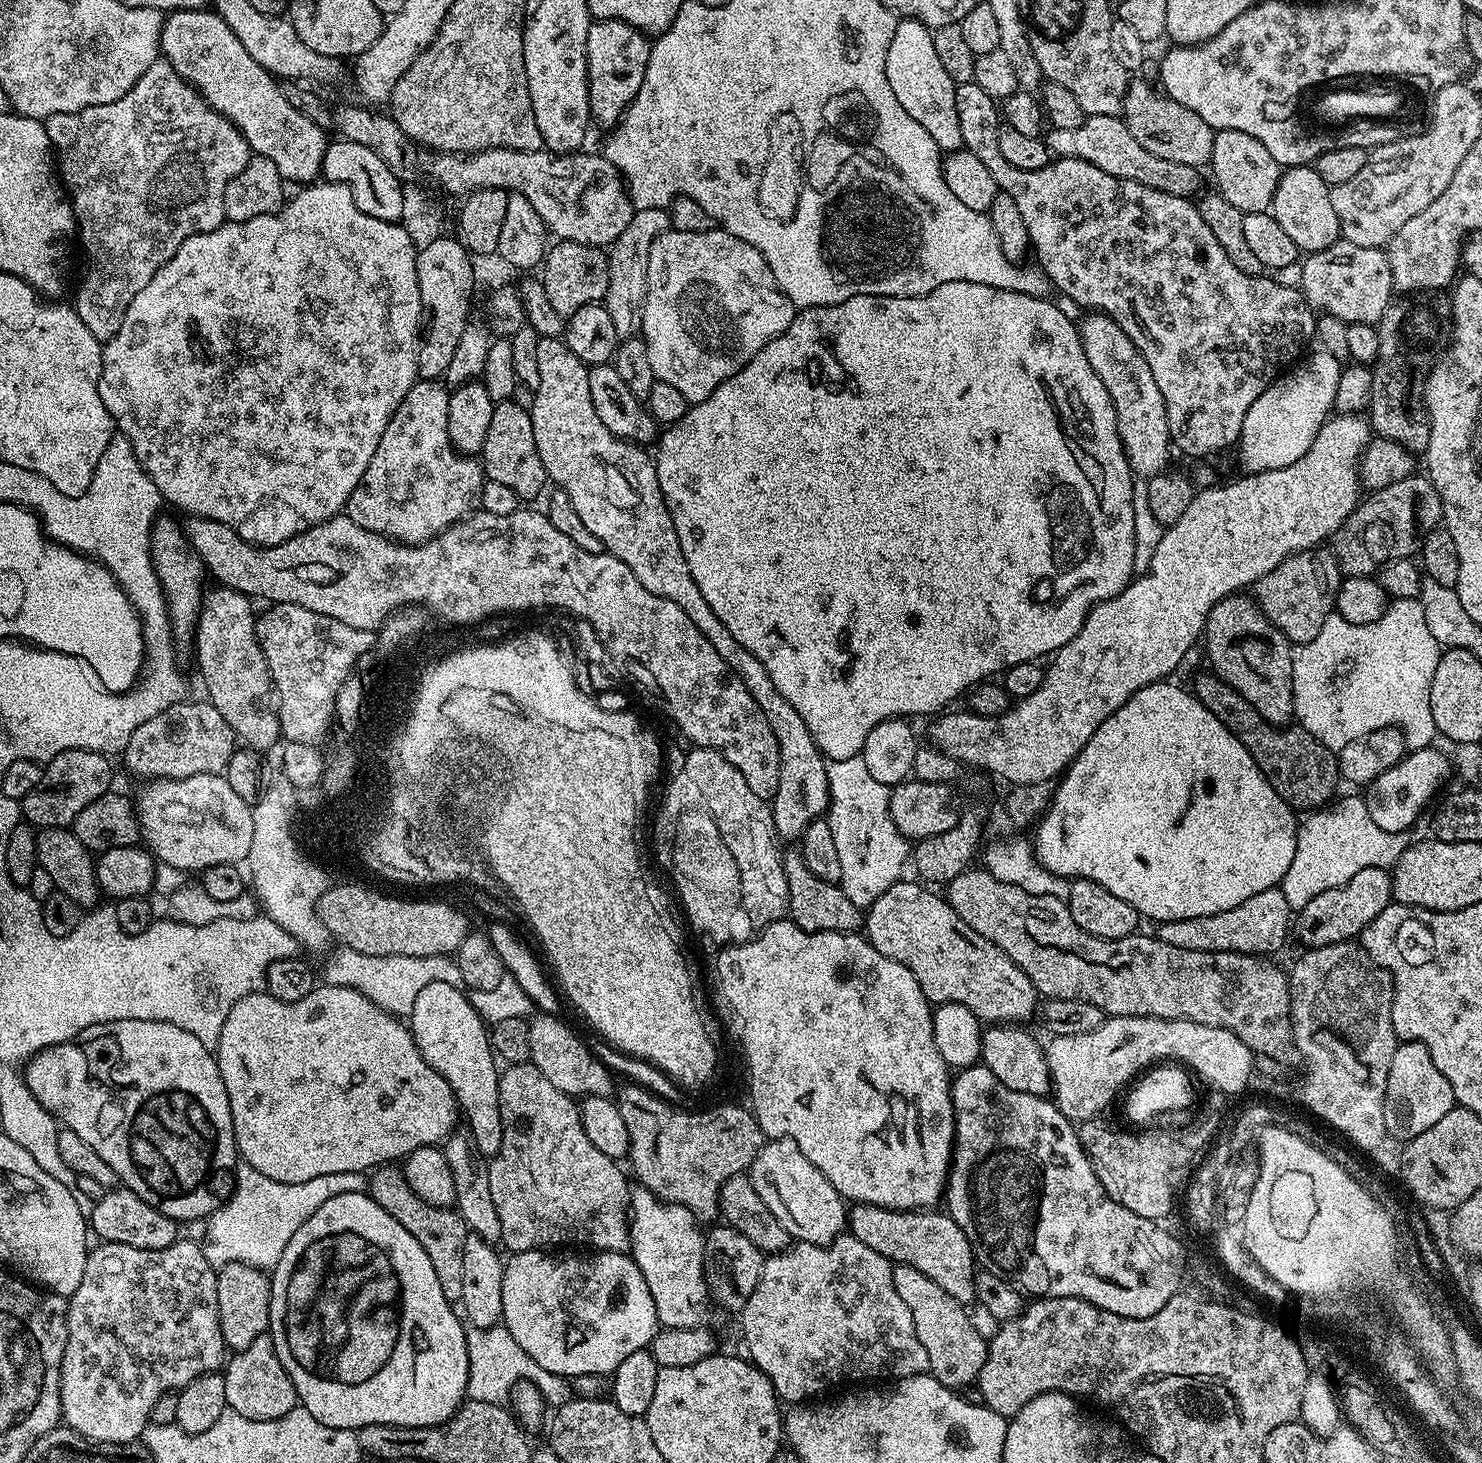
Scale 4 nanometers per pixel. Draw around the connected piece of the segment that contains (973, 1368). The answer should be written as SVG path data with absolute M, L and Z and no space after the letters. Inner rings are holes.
M897 1264L893 1267L894 1290L910 1306L910 1318L914 1318L914 1330L918 1334L918 1342L922 1342L926 1355L930 1358L928 1372L942 1386L953 1390L965 1390L977 1383L980 1371L986 1362L988 1341L974 1330L969 1316L969 1309L959 1304L938 1282L926 1278L922 1270L914 1270L914 1266Z

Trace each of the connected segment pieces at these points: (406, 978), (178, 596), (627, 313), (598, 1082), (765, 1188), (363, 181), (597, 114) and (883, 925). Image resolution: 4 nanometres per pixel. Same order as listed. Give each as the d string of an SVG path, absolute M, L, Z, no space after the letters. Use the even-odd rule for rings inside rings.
M337 945L326 958L322 970L327 985L356 989L384 1012L398 1018L411 1015L414 1001L423 987L431 982L447 982L455 988L464 988L464 979L453 957L442 955L389 955L362 954L352 947Z
M157 519L152 525L152 561L158 582L168 603L168 618L172 622L172 639L177 645L191 645L196 631L200 602L206 590L206 569L198 554L184 537L183 527L172 520Z
M638 208L633 211L626 230L607 249L610 282L606 286L603 306L614 322L617 337L627 338L640 332L644 299L648 293L648 251L658 234L667 232L670 216L663 208Z
M536 1014L528 1020L528 1037L530 1038L530 1062L553 1086L565 1092L573 1098L586 1096L607 1096L611 1097L614 1092L612 1088L612 1076L608 1068L592 1056L592 1052L563 1024L556 1014Z
M783 1136L780 1140L769 1139L762 1150L754 1158L750 1169L750 1179L754 1190L758 1190L758 1198L766 1202L766 1210L782 1222L789 1237L796 1242L811 1244L830 1244L846 1228L846 1201L838 1190L798 1150L798 1142Z
M343 138L333 139L324 151L320 171L327 183L347 186L350 194L354 194L358 210L374 218L399 221L403 198L401 177L395 176L390 166L386 166L386 162L382 162L378 154L374 154L374 150L368 149L367 146L358 146L358 142L350 142Z
M593 19L586 34L586 74L592 120L615 126L638 94L652 53L649 37L624 20Z
M901 879L867 908L867 940L918 978L929 1004L961 1004L992 1026L1028 1022L1024 1020L1031 1018L1038 1001L1030 978L994 942L970 930L943 895L935 896L931 887L915 883Z

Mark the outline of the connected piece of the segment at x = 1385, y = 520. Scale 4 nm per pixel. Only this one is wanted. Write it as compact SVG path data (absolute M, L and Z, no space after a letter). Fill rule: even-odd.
M1413 474L1365 495L1330 538L1330 551L1345 577L1372 576L1392 560L1406 560L1419 553L1426 534L1443 521L1444 507L1438 490L1424 474Z

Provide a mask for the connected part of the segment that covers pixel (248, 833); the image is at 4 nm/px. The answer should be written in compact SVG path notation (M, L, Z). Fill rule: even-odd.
M194 774L194 778L177 780L150 780L134 796L136 821L140 823L140 835L147 851L159 862L176 866L187 874L200 874L204 869L223 864L239 865L250 854L250 842L253 841L253 805L246 803L230 787L227 775Z

